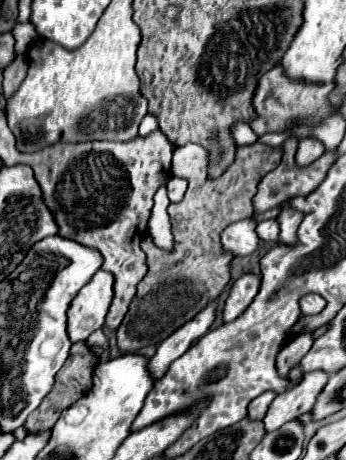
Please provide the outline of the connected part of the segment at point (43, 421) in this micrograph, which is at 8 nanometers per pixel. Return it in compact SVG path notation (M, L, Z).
M78 342L72 344L70 348L70 356L66 360L66 366L62 366L62 370L58 372L58 382L54 384L54 390L46 396L46 402L42 402L42 406L30 414L30 418L26 420L26 430L30 434L40 434L50 430L50 426L54 426L54 422L60 418L62 410L66 410L70 404L74 404L78 398L82 398L82 394L86 394L92 386L92 372L98 364L98 356L92 352L92 348L86 342Z

